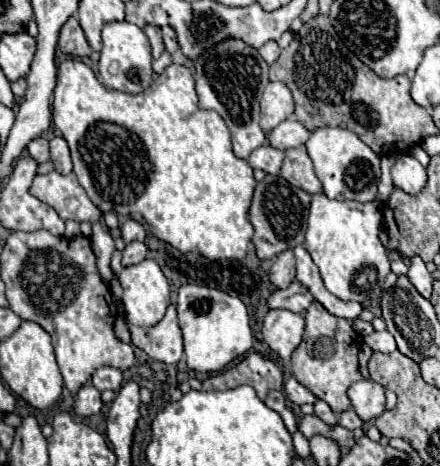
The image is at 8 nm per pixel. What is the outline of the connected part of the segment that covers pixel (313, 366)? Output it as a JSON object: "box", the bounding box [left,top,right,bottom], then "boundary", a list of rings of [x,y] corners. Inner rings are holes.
{"box":[292,301,364,415],"boundary":[[[314,301],[304,313],[306,331],[302,343],[292,353],[292,375],[308,387],[318,399],[326,401],[330,409],[340,415],[350,407],[350,399],[346,395],[348,387],[354,381],[364,379],[358,369],[358,351],[360,351],[360,335],[354,331],[352,321],[330,315],[318,301]]]}

